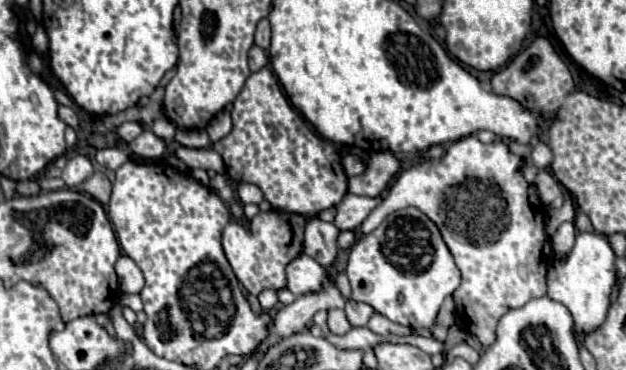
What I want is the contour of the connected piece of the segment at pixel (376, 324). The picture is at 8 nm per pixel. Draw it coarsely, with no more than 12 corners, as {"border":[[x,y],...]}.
{"border":[[380,313],[370,317],[368,329],[378,335],[412,335],[412,327],[398,325]]}

